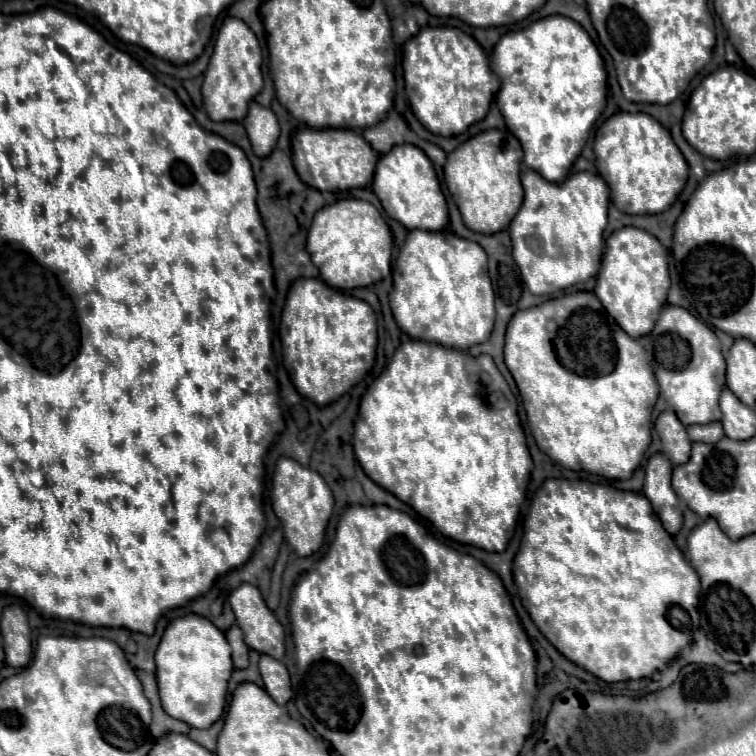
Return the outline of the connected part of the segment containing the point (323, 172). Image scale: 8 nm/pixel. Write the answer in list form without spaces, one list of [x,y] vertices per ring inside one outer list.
[[[303,128],[293,136],[293,164],[299,178],[321,192],[345,192],[351,188],[365,188],[375,174],[379,160],[369,142],[355,130],[343,128]]]

